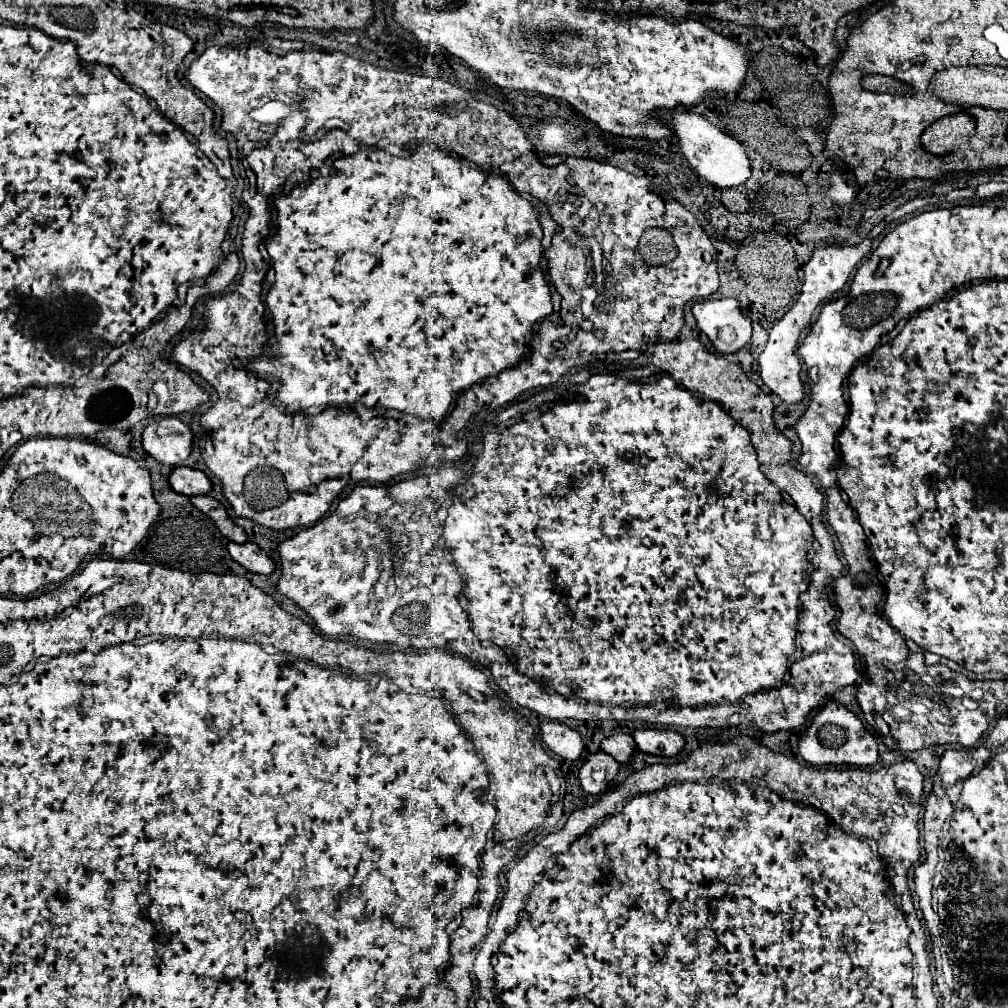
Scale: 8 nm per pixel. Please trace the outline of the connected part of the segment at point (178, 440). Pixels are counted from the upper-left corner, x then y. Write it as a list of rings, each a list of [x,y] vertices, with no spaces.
[[[164,417],[164,426],[163,424],[158,426],[158,423],[152,421],[150,425],[144,427],[142,447],[158,463],[178,467],[190,455],[192,431],[184,421],[176,417]]]

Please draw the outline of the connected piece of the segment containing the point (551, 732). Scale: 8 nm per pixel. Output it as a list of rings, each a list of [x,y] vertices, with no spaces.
[[[544,721],[540,725],[540,729],[542,729],[542,741],[556,755],[560,755],[566,761],[574,761],[580,757],[584,743],[576,729],[570,729],[568,725],[564,725],[560,721]]]

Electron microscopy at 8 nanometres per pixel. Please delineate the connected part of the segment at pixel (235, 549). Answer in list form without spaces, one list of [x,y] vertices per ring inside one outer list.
[[[230,541],[228,543],[228,551],[230,551],[232,559],[238,561],[250,573],[270,575],[274,571],[272,559],[256,543],[250,543],[250,541],[246,541],[246,543],[232,543]]]

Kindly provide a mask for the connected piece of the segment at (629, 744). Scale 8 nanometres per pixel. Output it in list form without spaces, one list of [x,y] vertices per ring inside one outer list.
[[[616,733],[616,735],[608,737],[608,739],[604,739],[602,745],[600,745],[600,749],[602,749],[604,753],[612,755],[618,763],[628,761],[628,757],[632,755],[634,747],[636,747],[636,745],[634,745],[634,739],[632,739],[628,733]]]

